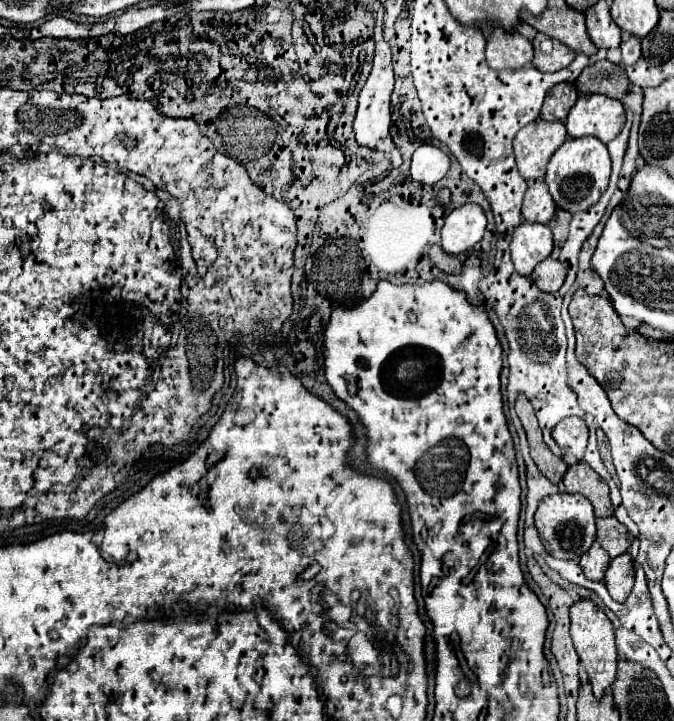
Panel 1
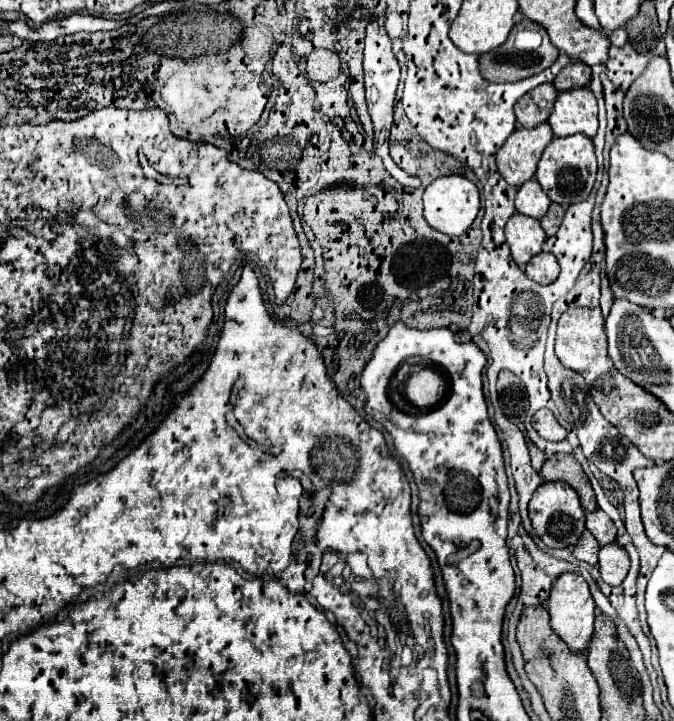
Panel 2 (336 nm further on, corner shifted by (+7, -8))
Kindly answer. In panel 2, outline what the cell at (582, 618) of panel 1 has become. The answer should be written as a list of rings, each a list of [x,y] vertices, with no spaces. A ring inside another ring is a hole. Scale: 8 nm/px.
[[[564,573],[552,583],[550,599],[548,599],[548,611],[550,611],[550,623],[552,629],[558,633],[558,637],[568,645],[572,653],[584,653],[592,641],[594,635],[594,599],[588,591],[588,583],[576,575],[576,573]]]

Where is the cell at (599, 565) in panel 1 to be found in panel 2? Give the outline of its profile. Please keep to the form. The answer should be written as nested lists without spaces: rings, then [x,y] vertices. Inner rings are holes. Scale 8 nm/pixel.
[[[584,533],[578,541],[578,545],[574,547],[574,557],[582,563],[588,563],[588,565],[598,565],[598,551],[600,551],[600,545],[598,541],[592,537],[592,533]]]

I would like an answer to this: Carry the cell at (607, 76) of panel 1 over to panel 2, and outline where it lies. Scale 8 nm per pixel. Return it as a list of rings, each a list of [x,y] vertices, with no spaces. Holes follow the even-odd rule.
[[[574,61],[572,65],[566,65],[554,81],[554,87],[558,91],[568,91],[568,89],[578,89],[578,87],[586,87],[592,79],[592,69],[580,61]]]

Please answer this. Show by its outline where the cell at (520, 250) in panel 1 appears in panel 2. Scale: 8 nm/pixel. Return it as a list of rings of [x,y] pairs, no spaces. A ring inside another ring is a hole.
[[[516,213],[506,223],[506,241],[510,245],[514,261],[518,265],[526,265],[534,255],[542,253],[542,243],[546,241],[546,233],[538,219]]]

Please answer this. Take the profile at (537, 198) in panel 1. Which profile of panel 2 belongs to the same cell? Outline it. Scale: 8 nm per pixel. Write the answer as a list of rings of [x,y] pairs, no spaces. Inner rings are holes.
[[[530,179],[524,183],[516,193],[516,209],[522,215],[528,215],[532,219],[542,219],[550,207],[550,199],[540,189],[540,183],[536,179]]]

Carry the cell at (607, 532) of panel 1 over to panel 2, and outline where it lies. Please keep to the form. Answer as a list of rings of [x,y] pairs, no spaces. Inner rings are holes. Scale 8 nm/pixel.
[[[604,511],[586,513],[586,529],[598,539],[600,545],[608,545],[616,541],[616,525]]]

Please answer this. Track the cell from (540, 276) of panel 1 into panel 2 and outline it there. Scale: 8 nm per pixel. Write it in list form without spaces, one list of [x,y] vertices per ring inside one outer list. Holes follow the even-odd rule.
[[[540,253],[532,257],[526,265],[526,275],[540,285],[548,285],[556,281],[558,273],[560,273],[560,265],[552,253]]]

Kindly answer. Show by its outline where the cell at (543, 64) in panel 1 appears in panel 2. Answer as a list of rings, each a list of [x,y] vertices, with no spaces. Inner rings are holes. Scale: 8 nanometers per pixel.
[[[524,19],[522,23],[518,23],[512,29],[508,41],[504,45],[500,45],[500,49],[480,55],[480,71],[482,71],[484,79],[488,79],[488,81],[508,83],[508,81],[520,81],[520,79],[526,79],[526,77],[532,77],[532,75],[544,71],[556,59],[558,59],[558,49],[550,43],[546,31],[538,23]],[[520,29],[534,29],[538,33],[542,33],[544,39],[542,39],[542,45],[538,51],[520,53],[514,47],[514,37],[516,37],[516,31],[520,31]]]

